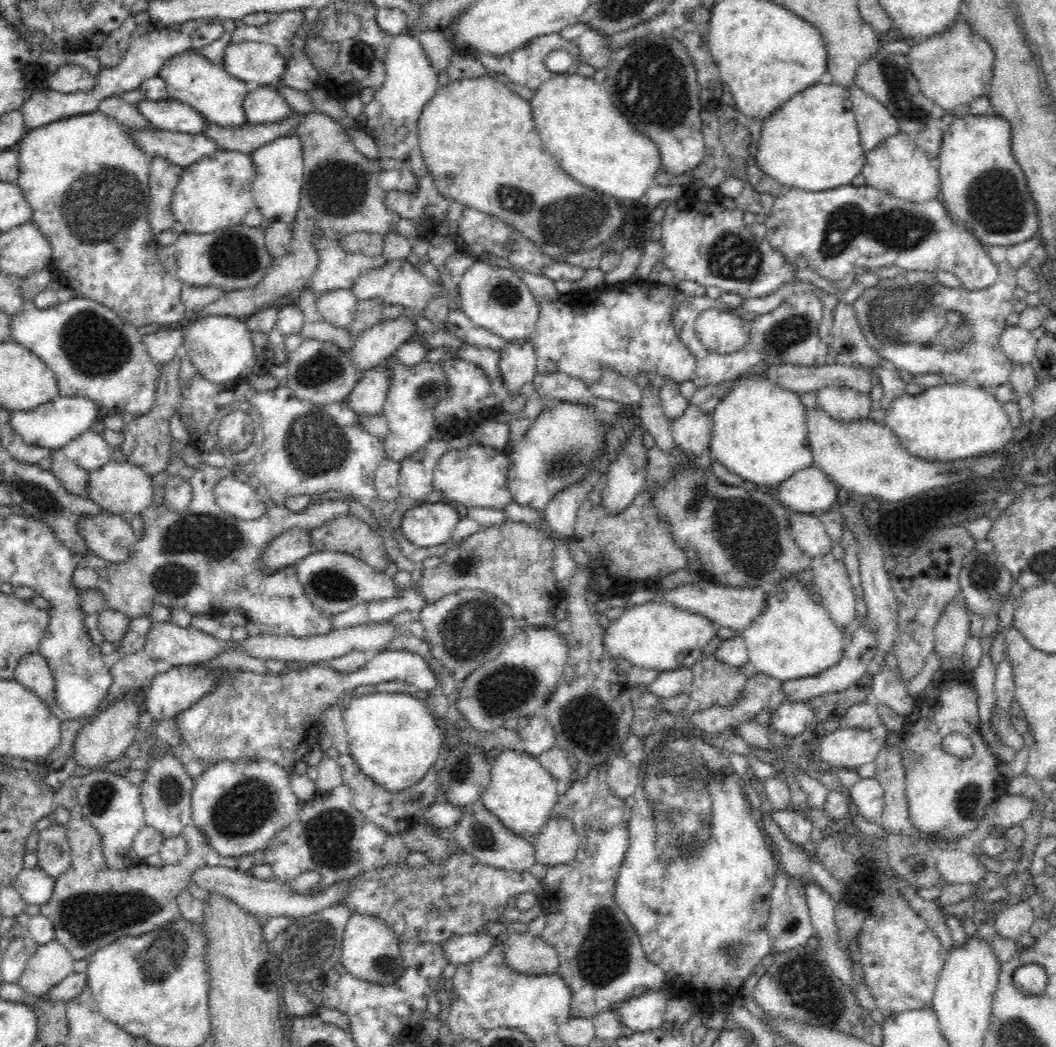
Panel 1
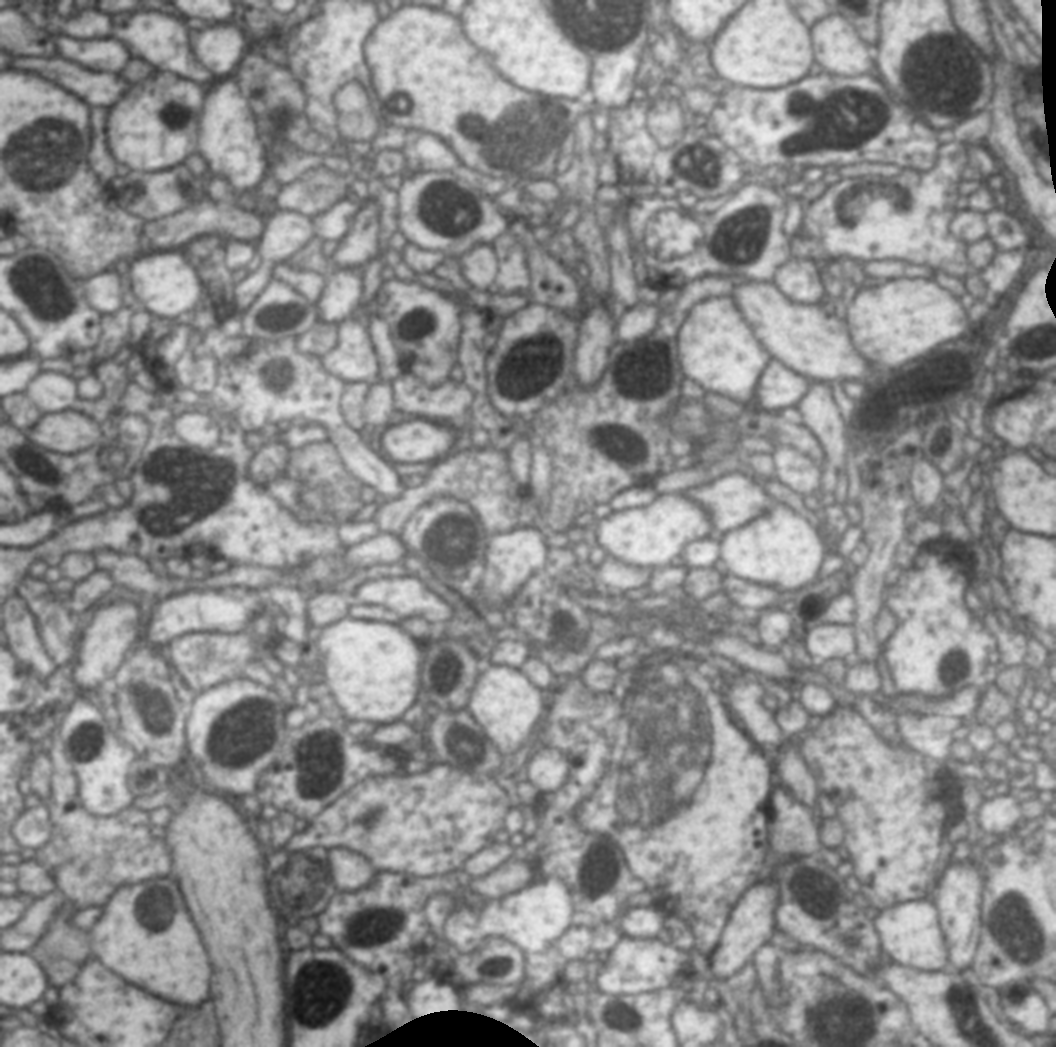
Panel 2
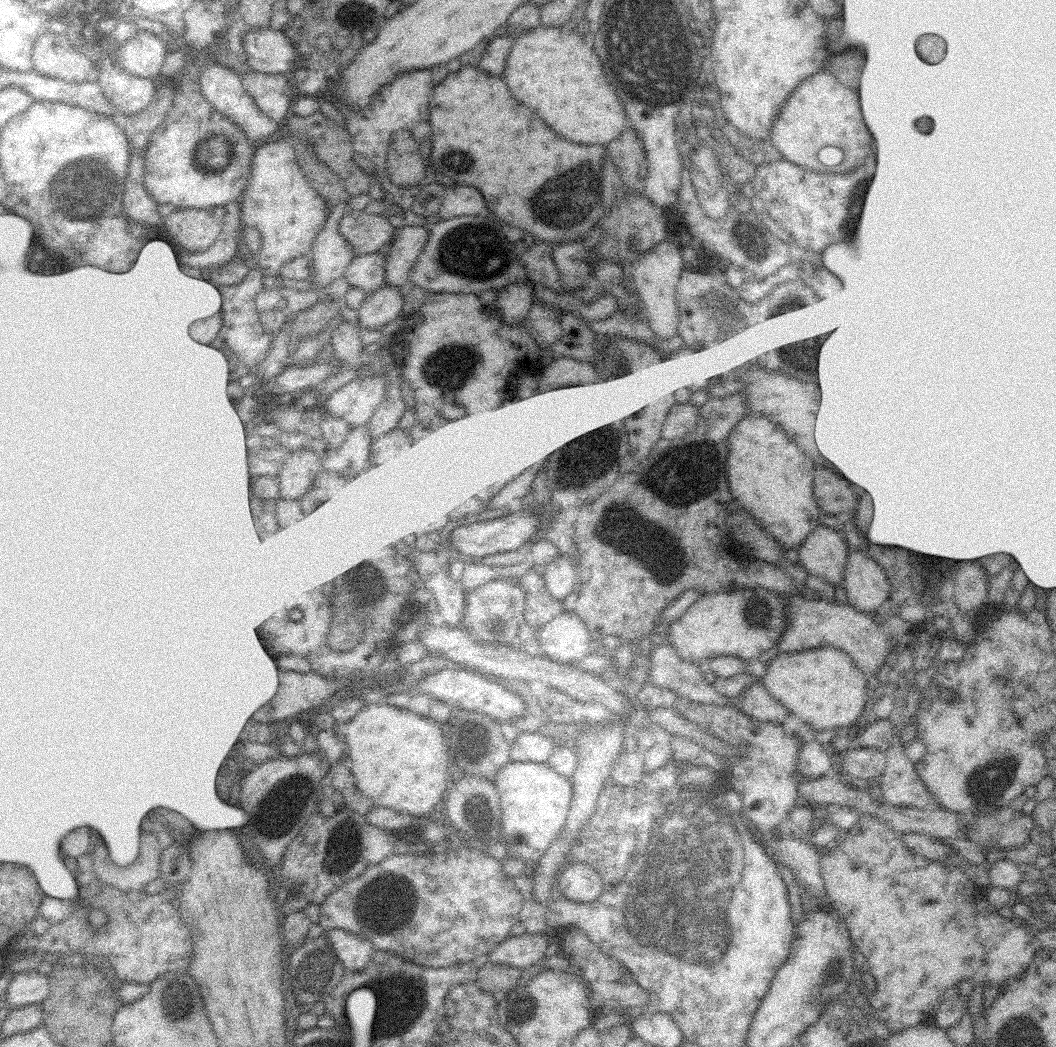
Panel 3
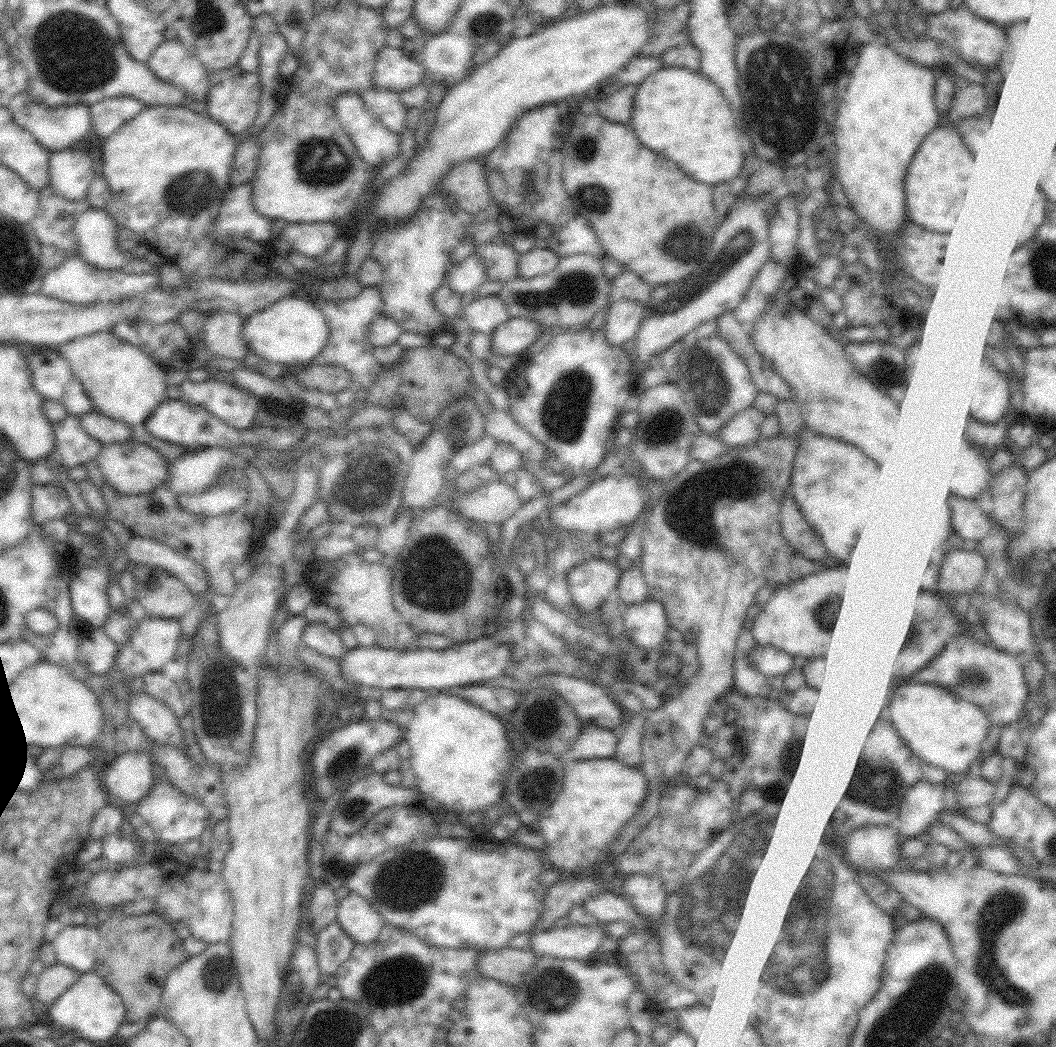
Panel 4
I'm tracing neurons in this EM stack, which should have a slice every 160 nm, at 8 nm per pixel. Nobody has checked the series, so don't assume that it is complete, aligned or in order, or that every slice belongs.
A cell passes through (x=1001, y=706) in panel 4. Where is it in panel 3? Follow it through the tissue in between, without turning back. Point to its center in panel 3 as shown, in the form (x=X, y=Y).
(x=817, y=624)

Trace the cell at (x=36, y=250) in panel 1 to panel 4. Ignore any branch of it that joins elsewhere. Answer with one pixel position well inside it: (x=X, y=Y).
(x=97, y=234)

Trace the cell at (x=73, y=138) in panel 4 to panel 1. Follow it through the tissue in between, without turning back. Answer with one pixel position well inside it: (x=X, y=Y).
(x=8, y=132)

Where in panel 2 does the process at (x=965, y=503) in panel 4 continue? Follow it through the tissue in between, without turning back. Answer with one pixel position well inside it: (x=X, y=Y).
(x=781, y=387)

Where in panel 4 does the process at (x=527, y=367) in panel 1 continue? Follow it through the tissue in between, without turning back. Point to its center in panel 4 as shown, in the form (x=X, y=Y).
(x=623, y=319)

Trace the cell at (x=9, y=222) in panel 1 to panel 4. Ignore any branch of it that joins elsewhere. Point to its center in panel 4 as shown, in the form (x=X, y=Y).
(x=71, y=172)

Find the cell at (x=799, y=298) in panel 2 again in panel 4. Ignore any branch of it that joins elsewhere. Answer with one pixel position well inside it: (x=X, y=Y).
(x=986, y=391)

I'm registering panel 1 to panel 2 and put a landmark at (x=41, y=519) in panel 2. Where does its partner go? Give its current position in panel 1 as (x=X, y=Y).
(x=72, y=572)

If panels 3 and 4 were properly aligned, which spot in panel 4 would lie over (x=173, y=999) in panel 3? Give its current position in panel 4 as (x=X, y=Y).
(x=208, y=960)

